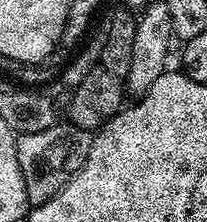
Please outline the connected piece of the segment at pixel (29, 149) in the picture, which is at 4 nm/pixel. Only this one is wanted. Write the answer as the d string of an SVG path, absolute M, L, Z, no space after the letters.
M60 120L44 130L16 137L17 164L21 164L28 203L38 204L49 200L79 171L87 158L92 137L92 131L83 130L70 120Z

